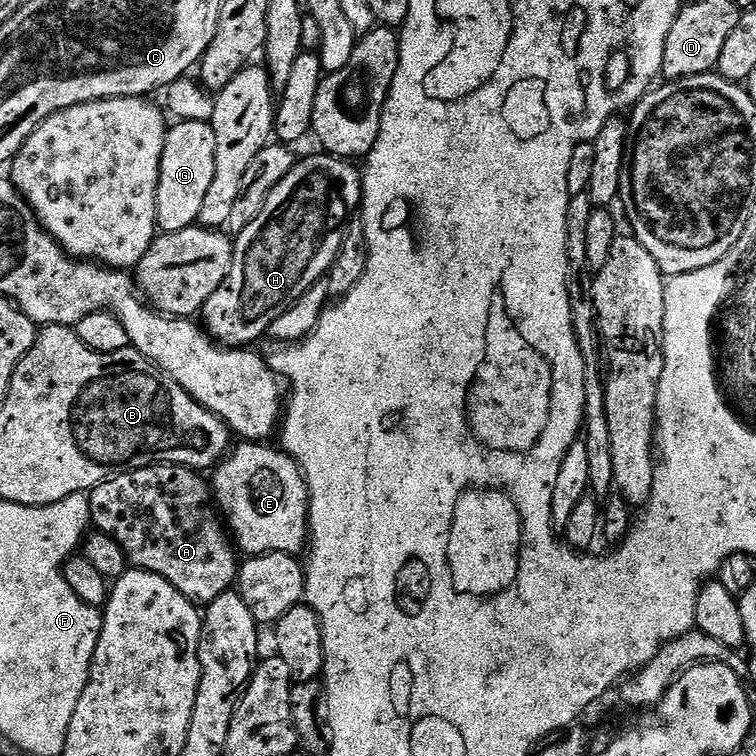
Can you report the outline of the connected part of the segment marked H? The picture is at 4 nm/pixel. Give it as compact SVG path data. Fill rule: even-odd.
M319 154L320 156L308 156L297 159L295 166L290 170L290 174L286 174L286 178L282 178L282 182L278 182L278 186L274 186L274 190L270 190L270 194L266 198L266 202L262 206L262 210L258 210L258 218L254 218L254 222L250 222L250 226L246 226L246 230L242 230L242 234L235 237L232 246L232 265L230 266L230 274L226 274L226 278L222 282L222 286L218 286L218 290L214 290L214 294L210 294L210 298L206 302L202 313L202 324L209 336L221 346L252 346L260 335L267 333L271 329L273 322L278 318L282 318L282 314L286 314L286 310L290 310L290 306L294 306L294 302L298 302L298 298L302 298L302 294L306 294L306 290L310 290L310 286L314 286L317 282L325 279L330 270L330 266L334 262L334 258L338 254L338 250L342 246L342 238L344 230L348 226L348 221L353 219L352 212L361 207L362 204L362 172L359 167L355 168L355 163L349 162L347 159L339 156L329 156L327 154Z

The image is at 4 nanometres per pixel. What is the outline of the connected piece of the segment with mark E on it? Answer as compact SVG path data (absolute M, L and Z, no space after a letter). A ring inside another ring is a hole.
M240 442L237 445L237 448L235 445L228 455L216 465L214 469L216 477L211 477L210 480L211 487L214 489L215 503L234 537L235 547L245 557L261 556L267 552L285 552L299 557L310 543L308 538L308 487L304 481L303 472L279 447L264 448L268 446L260 442Z

